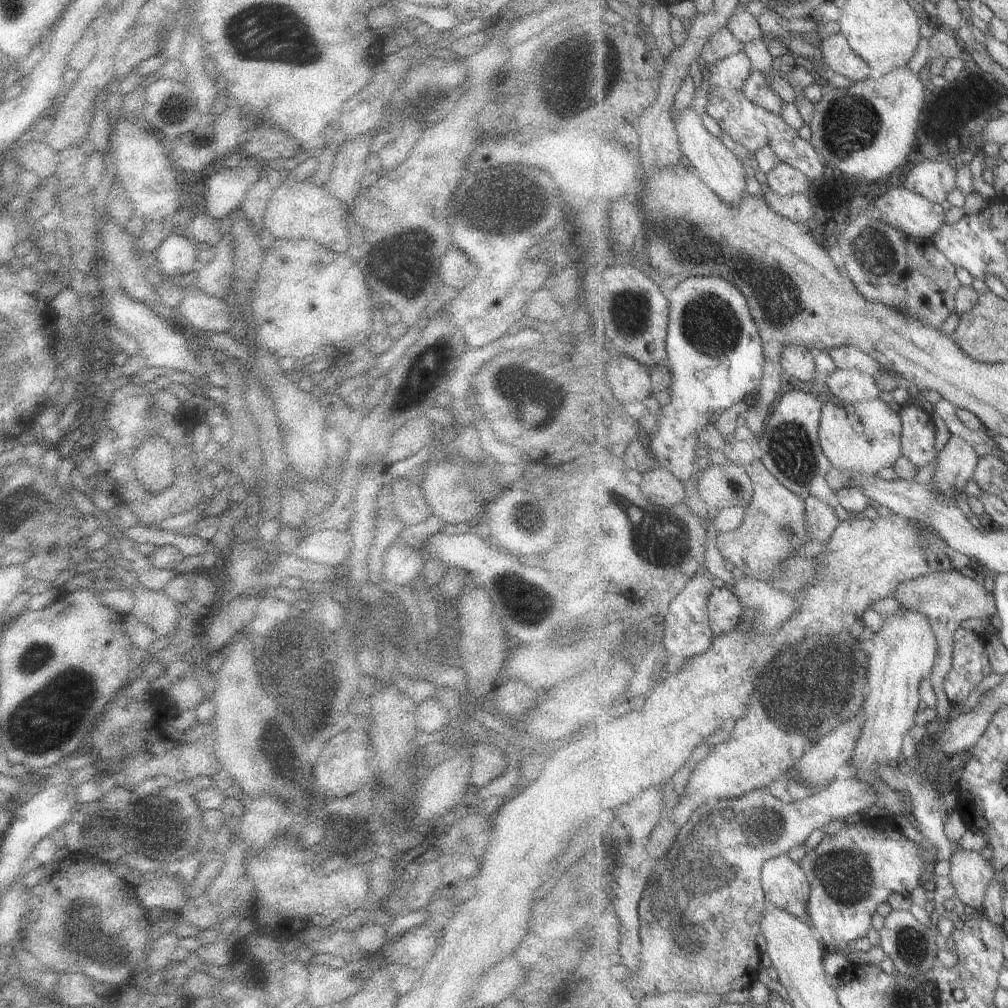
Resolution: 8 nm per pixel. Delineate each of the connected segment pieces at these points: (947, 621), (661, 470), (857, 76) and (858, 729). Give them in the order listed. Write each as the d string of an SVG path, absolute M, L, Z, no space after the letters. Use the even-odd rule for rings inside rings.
M953 569L947 572L924 575L904 582L904 584L900 584L899 588L896 588L892 598L896 598L903 607L907 607L909 610L918 610L918 612L926 613L936 630L936 635L939 638L940 652L935 671L931 675L931 680L939 697L939 704L935 708L937 716L940 720L946 720L946 724L948 724L950 722L949 714L954 709L954 704L948 697L945 683L948 674L950 674L953 668L955 634L962 622L966 622L966 620L979 618L989 621L992 616L998 614L994 593L988 592L988 588L984 586L981 578L974 580L974 578L964 576L962 572Z
M662 466L644 474L641 490L656 505L664 507L674 507L686 501L686 484Z
M842 32L826 36L820 45L822 62L831 74L842 75L854 85L875 75L873 67L848 42L848 36Z
M861 713L850 720L846 720L844 724L836 728L832 734L828 734L816 747L812 748L803 759L796 764L795 770L802 774L807 788L824 790L824 786L832 786L838 778L838 768L851 763L852 756L855 755L856 746L859 744L862 732L864 731L864 715Z

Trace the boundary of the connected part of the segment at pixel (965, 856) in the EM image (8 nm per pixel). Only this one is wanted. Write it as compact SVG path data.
M960 850L950 861L951 883L964 905L984 909L990 882L997 878L997 869L988 850Z

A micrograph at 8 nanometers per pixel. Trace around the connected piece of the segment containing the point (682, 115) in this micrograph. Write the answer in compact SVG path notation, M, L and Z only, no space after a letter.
M694 106L674 112L675 125L681 142L682 151L691 162L702 180L710 186L714 192L718 192L720 196L726 198L730 204L738 204L744 194L748 192L748 177L751 174L746 170L746 166L737 158L736 154L706 128L702 116L694 109Z

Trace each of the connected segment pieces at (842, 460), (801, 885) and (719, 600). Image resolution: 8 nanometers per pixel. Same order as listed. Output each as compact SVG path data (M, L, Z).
M876 398L858 403L846 403L844 406L834 404L827 399L820 422L820 444L834 468L843 472L859 472L876 475L884 468L895 466L904 458L903 452L904 424L901 412L896 412L888 402Z
M789 853L772 858L764 866L763 888L768 900L776 906L809 922L812 884L808 874Z
M716 588L709 601L712 629L717 636L738 629L747 610L743 601L728 588Z

